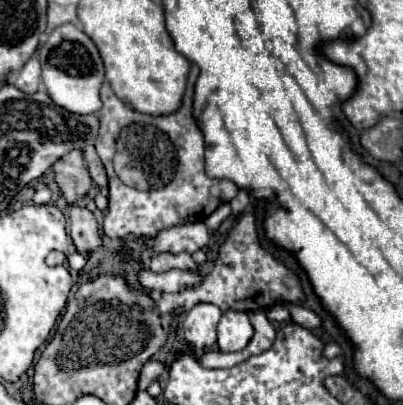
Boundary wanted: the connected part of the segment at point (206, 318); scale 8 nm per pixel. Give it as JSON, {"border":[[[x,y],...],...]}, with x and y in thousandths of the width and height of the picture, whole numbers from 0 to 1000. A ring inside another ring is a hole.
{"border":[[[486,751],[457,785],[457,835],[481,859],[521,859],[536,849],[536,805],[551,770],[531,751]]]}

